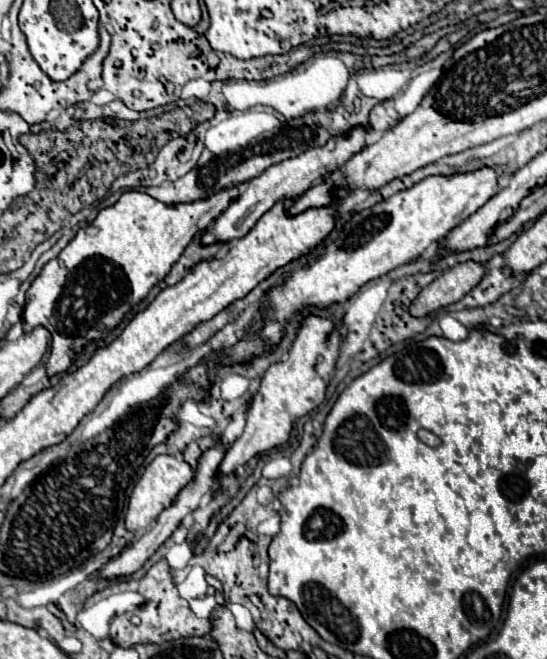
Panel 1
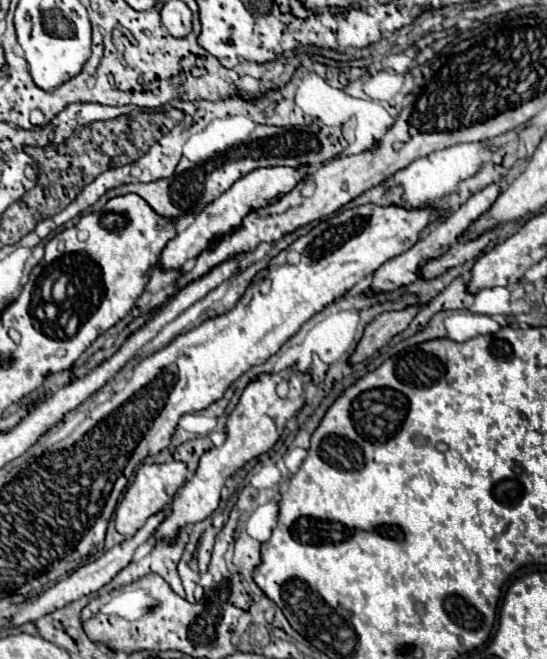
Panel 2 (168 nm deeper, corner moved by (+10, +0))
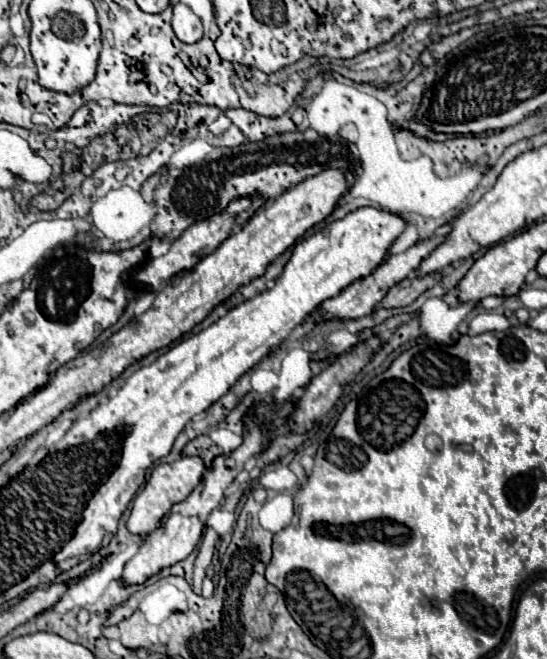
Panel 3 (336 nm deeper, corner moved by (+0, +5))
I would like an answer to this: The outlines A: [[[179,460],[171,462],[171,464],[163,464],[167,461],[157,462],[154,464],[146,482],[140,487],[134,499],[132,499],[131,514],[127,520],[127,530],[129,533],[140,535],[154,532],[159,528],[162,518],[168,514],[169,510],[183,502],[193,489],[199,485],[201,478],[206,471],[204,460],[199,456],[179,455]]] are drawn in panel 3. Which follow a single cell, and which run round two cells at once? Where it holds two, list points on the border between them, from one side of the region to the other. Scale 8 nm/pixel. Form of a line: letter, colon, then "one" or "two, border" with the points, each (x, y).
A: one

